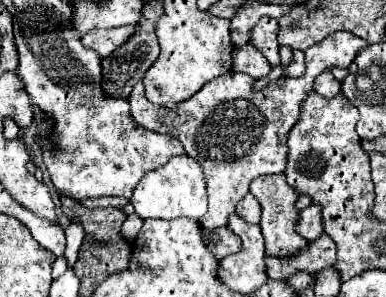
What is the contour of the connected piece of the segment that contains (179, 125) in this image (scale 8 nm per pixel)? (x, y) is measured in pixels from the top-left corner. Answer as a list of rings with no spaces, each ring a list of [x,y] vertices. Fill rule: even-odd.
[[[337,31],[305,51],[307,71],[299,79],[277,79],[263,91],[253,93],[253,79],[245,73],[233,71],[221,75],[219,79],[213,79],[211,83],[207,83],[207,87],[203,87],[191,99],[179,103],[175,109],[153,105],[145,97],[145,87],[139,81],[129,97],[131,115],[141,127],[149,131],[171,133],[183,143],[187,155],[199,157],[205,171],[209,195],[209,211],[203,215],[203,219],[199,219],[199,223],[207,229],[223,227],[227,225],[227,217],[235,211],[237,201],[241,201],[243,195],[249,191],[253,179],[257,179],[259,175],[285,171],[287,135],[299,119],[299,107],[307,97],[307,91],[313,89],[313,79],[321,71],[335,65],[349,67],[357,51],[367,45],[369,43],[361,37],[355,37],[347,31]]]

